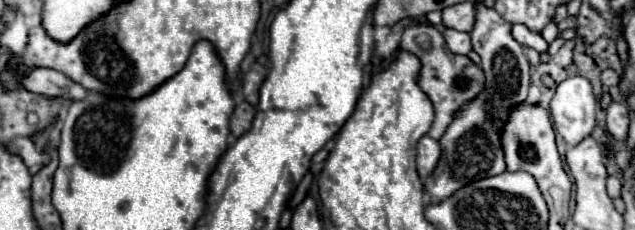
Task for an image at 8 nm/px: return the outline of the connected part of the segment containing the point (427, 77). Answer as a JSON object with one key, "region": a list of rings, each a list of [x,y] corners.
{"region":[[[417,23],[409,31],[405,31],[399,47],[415,53],[421,59],[423,67],[421,67],[421,75],[419,75],[419,85],[431,97],[433,107],[435,107],[435,121],[431,125],[429,135],[433,139],[441,139],[441,135],[445,133],[447,125],[453,119],[453,113],[483,89],[483,81],[485,81],[483,71],[477,65],[473,65],[465,55],[451,53],[443,41],[443,35],[431,25]]]}

